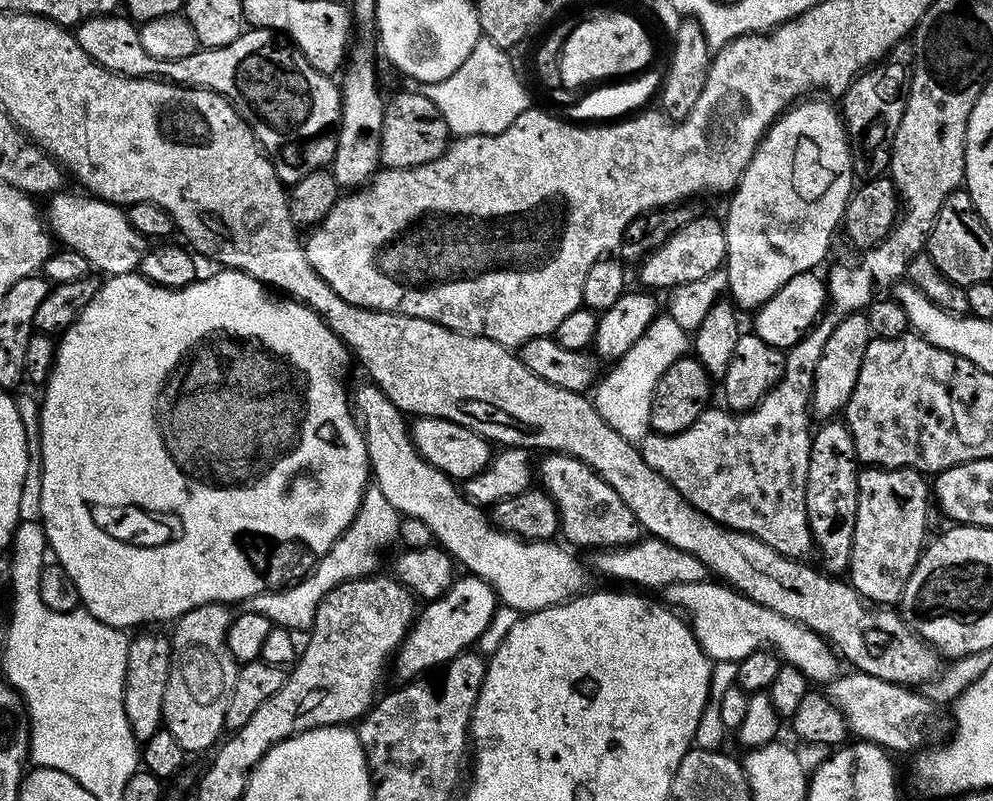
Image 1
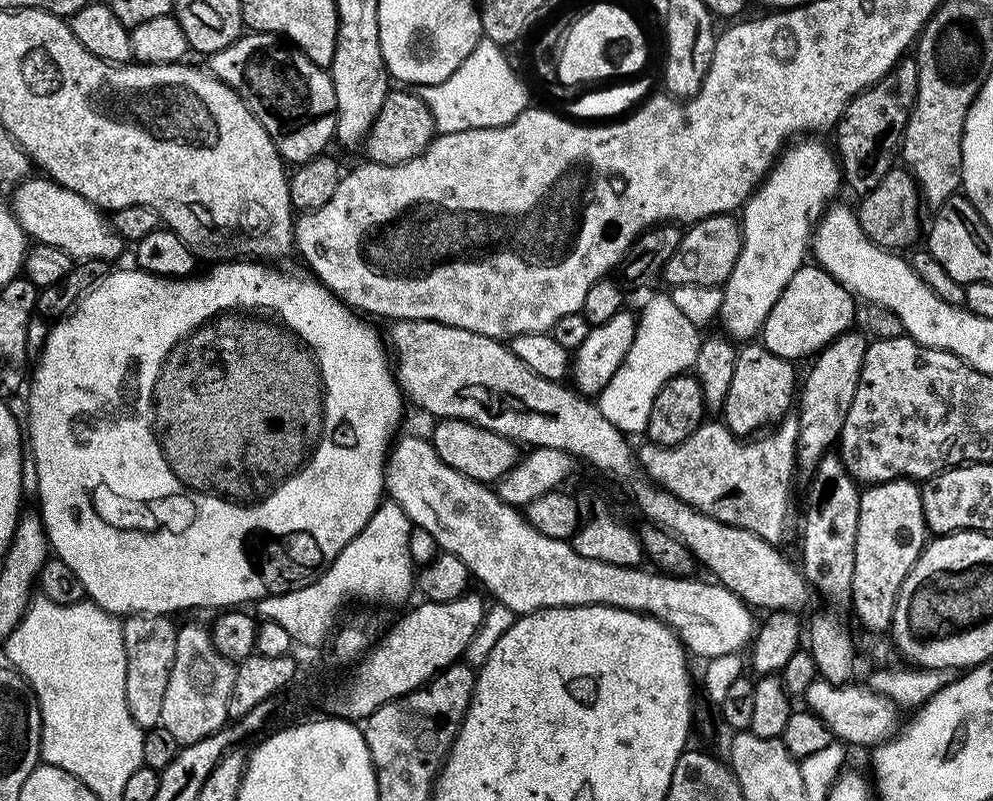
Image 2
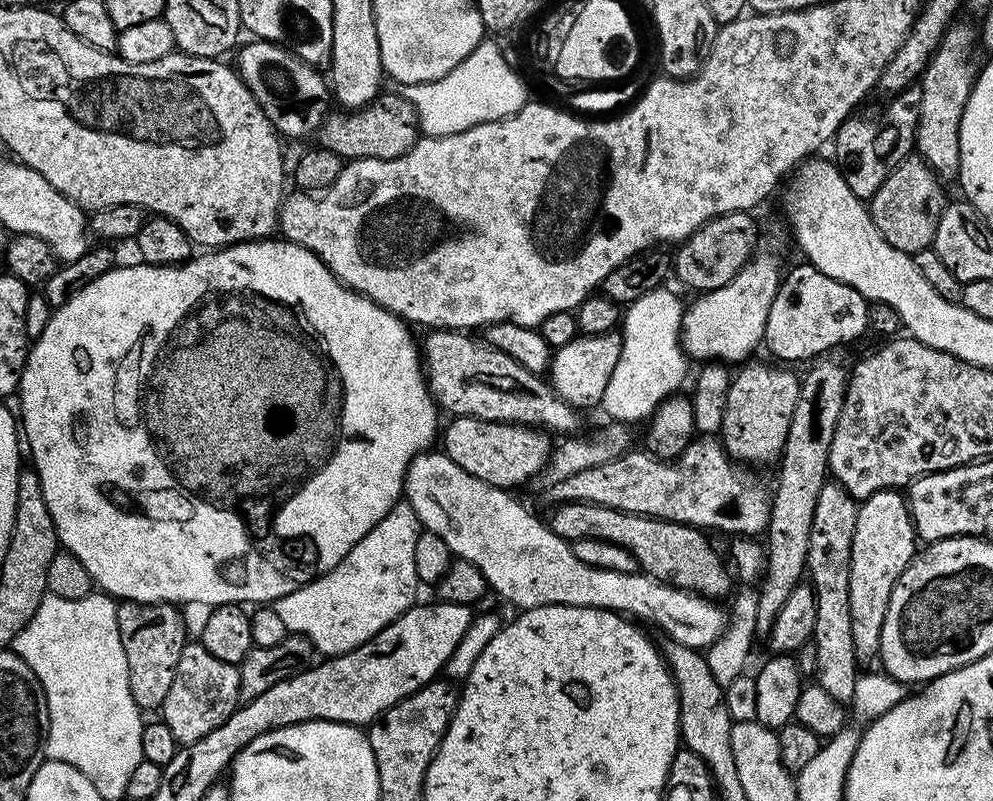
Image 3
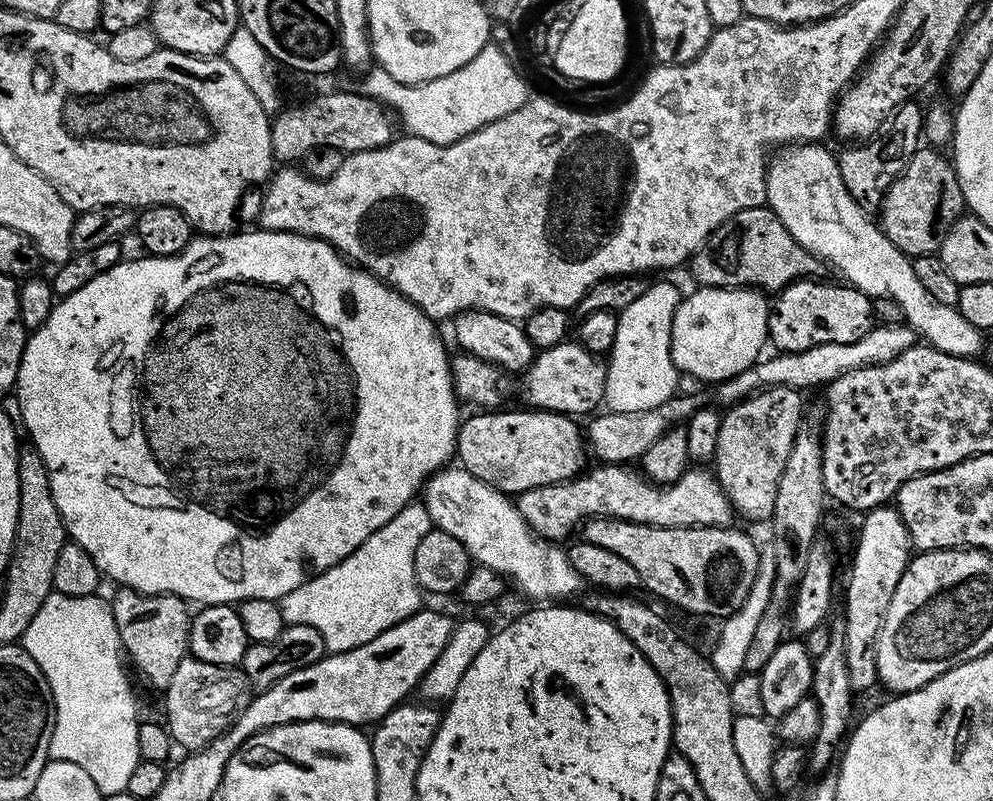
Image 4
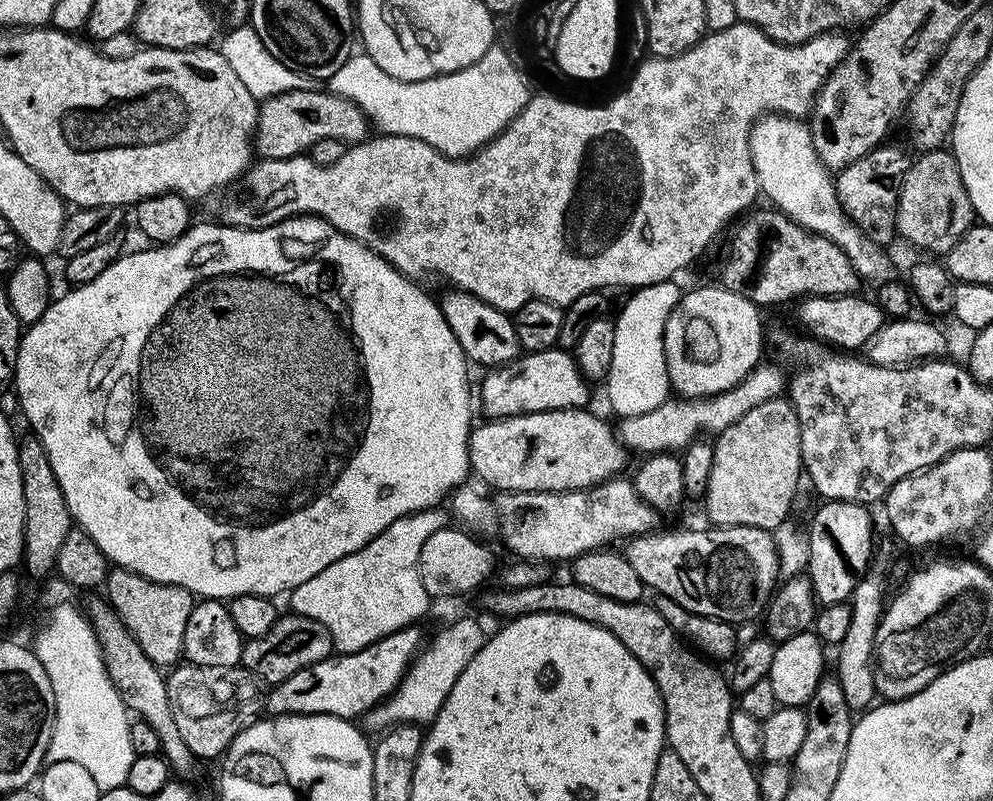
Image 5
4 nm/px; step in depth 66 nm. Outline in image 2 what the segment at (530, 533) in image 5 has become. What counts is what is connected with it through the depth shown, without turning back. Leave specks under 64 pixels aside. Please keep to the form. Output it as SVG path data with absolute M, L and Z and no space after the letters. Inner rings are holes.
M792 414L785 416L771 430L748 439L736 436L722 422L705 422L698 426L698 430L694 430L694 434L690 434L690 438L686 438L686 442L678 442L673 448L644 442L644 445L638 448L638 464L643 475L653 484L674 494L691 508L696 508L702 514L723 524L750 530L766 542L780 546L783 545L784 535L788 532L788 507L792 504L792 472L797 471L797 444L798 422Z

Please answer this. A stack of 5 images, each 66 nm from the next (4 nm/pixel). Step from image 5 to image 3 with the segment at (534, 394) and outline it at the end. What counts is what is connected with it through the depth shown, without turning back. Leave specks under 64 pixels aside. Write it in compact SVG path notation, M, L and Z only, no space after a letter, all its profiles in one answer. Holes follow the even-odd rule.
M613 330L603 332L600 336L578 334L573 340L566 342L566 346L555 349L546 373L552 391L577 410L600 406L611 374L614 373L618 358L621 357L622 342L621 333Z

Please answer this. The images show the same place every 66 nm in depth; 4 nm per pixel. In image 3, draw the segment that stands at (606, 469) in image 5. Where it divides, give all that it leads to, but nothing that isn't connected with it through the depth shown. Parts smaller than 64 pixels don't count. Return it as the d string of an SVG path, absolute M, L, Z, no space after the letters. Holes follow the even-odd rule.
M458 416L449 421L448 429L446 424L442 432L442 451L450 458L450 462L462 466L466 474L474 474L474 478L495 488L516 490L519 484L526 483L531 476L539 477L548 464L548 456L554 447L553 441L548 441L550 436L547 431L530 428L526 424L499 424L489 420L479 420L473 416Z

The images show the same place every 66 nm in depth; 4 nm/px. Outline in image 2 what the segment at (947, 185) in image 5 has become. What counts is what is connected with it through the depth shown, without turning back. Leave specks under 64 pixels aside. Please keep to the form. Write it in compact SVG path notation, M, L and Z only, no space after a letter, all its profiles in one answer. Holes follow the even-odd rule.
M903 166L891 168L869 192L863 193L860 208L855 209L856 220L862 226L866 238L880 248L889 250L904 250L907 244L912 244L916 239L921 239L922 224L920 228L920 208L922 209L922 193L916 185L916 180L911 172Z

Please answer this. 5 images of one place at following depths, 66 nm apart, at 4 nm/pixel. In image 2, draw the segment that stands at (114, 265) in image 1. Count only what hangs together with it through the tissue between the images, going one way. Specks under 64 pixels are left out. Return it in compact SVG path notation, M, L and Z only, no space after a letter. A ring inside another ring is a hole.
M47 178L21 180L11 189L10 203L18 222L33 241L58 246L72 256L73 261L107 260L115 262L126 248L126 242L116 233L112 221L101 209L94 207L82 194L66 190Z

